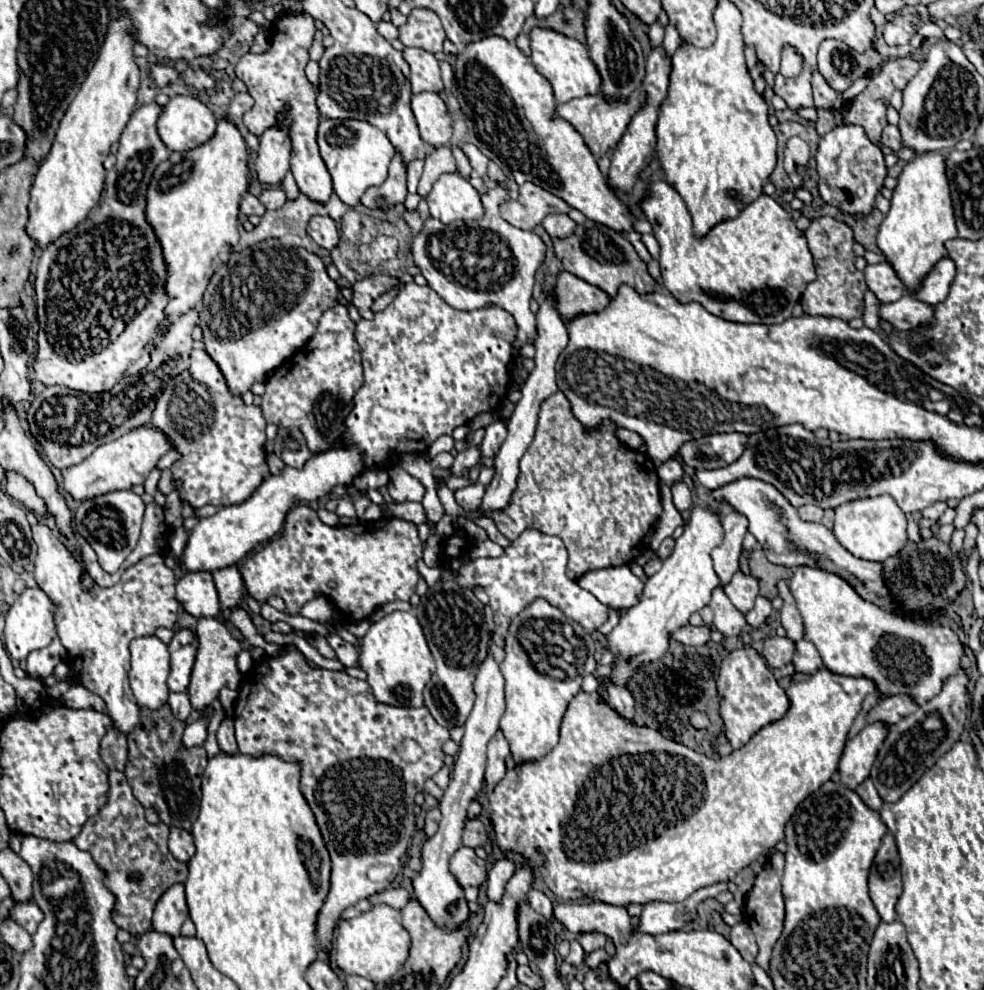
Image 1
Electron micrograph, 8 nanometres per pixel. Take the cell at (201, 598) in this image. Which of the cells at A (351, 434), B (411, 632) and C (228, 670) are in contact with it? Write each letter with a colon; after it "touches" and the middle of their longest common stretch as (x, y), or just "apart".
A: touches (198, 571)
B: apart
C: touches (208, 617)

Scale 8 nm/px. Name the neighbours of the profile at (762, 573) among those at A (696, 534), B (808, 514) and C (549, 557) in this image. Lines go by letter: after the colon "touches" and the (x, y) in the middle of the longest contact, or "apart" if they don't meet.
A: apart
B: apart
C: apart

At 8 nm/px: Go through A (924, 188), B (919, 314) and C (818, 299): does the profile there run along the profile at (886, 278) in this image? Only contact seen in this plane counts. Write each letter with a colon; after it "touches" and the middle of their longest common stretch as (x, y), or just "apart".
A: touches (898, 275)
B: touches (893, 301)
C: touches (865, 280)

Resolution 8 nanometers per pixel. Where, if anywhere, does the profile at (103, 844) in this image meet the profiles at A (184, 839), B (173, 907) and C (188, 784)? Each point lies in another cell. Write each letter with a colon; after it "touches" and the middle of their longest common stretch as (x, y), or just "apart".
A: touches (170, 851)
B: touches (158, 900)
C: touches (132, 791)

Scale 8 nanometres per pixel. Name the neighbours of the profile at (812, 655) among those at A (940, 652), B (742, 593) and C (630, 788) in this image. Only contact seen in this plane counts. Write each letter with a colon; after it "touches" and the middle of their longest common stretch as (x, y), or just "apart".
A: touches (816, 649)
B: apart
C: touches (810, 673)

